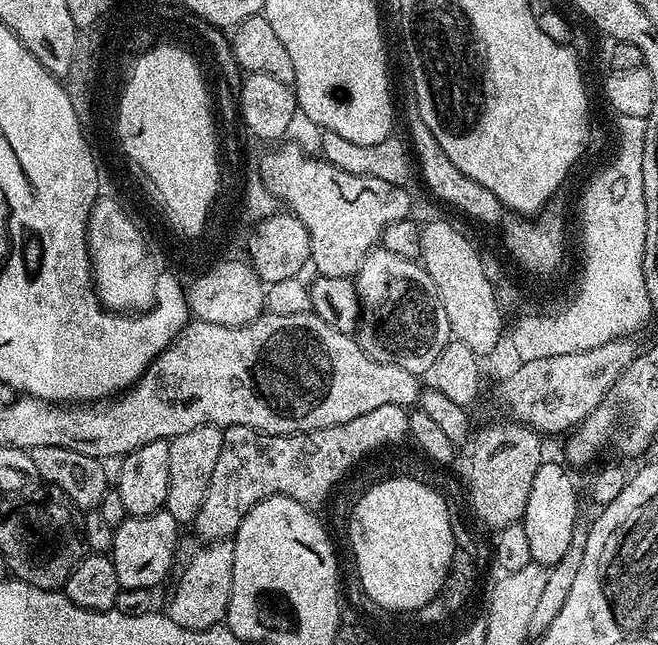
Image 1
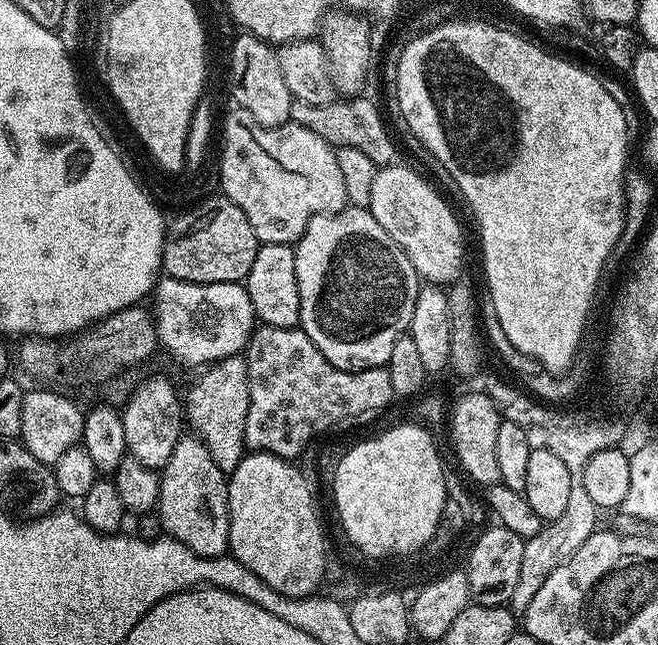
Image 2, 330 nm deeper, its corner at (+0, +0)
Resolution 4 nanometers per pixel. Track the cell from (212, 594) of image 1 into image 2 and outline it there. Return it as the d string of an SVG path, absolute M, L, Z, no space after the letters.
M195 434L181 435L170 462L160 472L160 524L171 539L182 542L199 556L223 556L228 552L230 514L228 476L210 458L210 452Z

